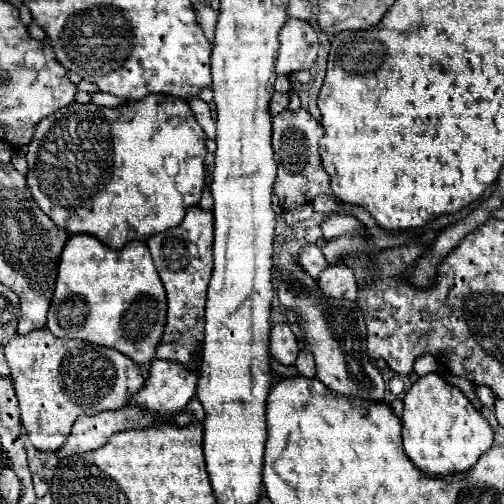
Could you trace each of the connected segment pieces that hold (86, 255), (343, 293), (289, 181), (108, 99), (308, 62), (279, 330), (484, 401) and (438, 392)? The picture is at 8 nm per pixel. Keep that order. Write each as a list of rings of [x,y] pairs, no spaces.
[[[74,234],[68,238],[60,254],[56,288],[46,324],[56,338],[76,338],[106,348],[114,348],[130,360],[134,360],[138,366],[144,366],[154,360],[156,348],[162,342],[166,312],[166,292],[144,242],[130,242],[120,250],[112,250],[90,234]]]
[[[338,262],[338,264],[332,264],[330,268],[326,268],[318,278],[318,286],[330,298],[356,300],[356,294],[358,294],[354,268],[346,262]]]
[[[304,110],[298,112],[280,112],[272,118],[272,148],[274,148],[274,160],[278,166],[278,176],[274,182],[274,192],[280,198],[282,210],[296,210],[298,206],[310,204],[314,196],[330,194],[330,176],[322,168],[318,142],[324,136],[324,128]]]
[[[94,92],[90,94],[92,96],[92,102],[98,104],[98,106],[110,106],[110,108],[116,108],[120,104],[124,104],[126,100],[118,98],[118,96],[112,96],[112,94],[106,94],[106,92]]]
[[[288,18],[280,30],[280,52],[276,60],[276,74],[292,74],[312,68],[318,54],[318,36],[314,28],[296,18]]]
[[[280,322],[280,324],[272,326],[272,332],[270,332],[270,352],[272,352],[272,356],[280,364],[286,364],[286,366],[294,364],[300,348],[298,348],[298,338],[292,332],[288,322]]]
[[[472,384],[472,386],[474,386],[476,398],[478,398],[478,402],[482,404],[482,408],[492,408],[494,402],[496,402],[494,392],[490,392],[490,388],[486,388],[484,384]]]
[[[438,374],[420,376],[404,396],[402,440],[406,456],[424,472],[444,476],[472,468],[478,458],[492,448],[492,428],[472,406],[460,388],[448,384]]]

